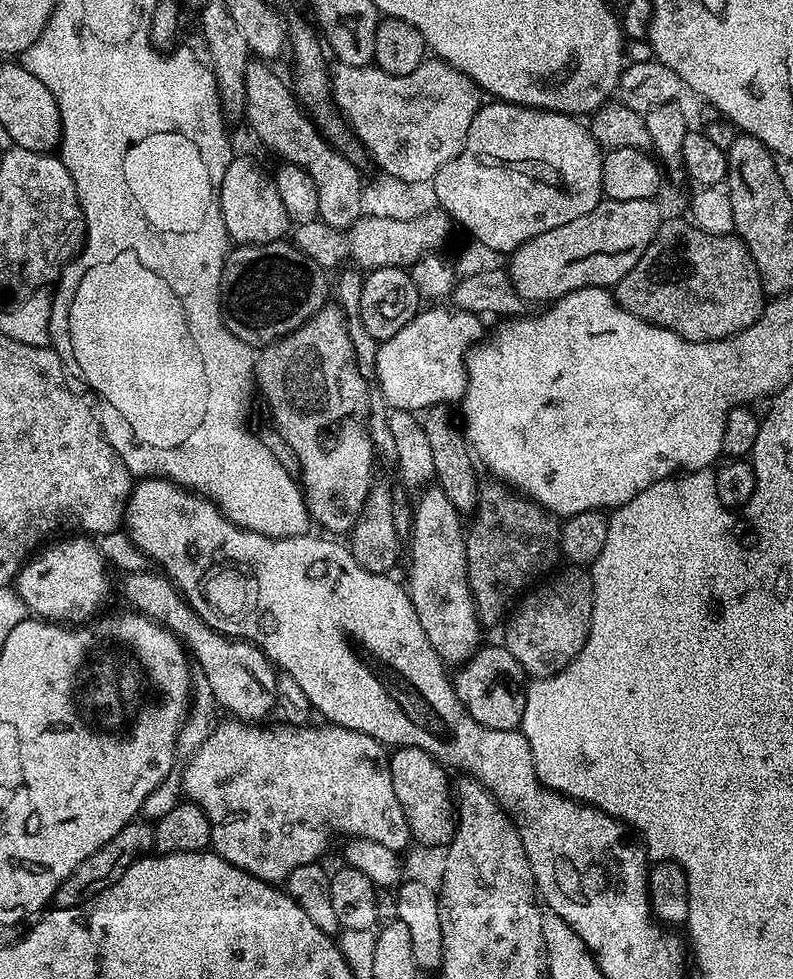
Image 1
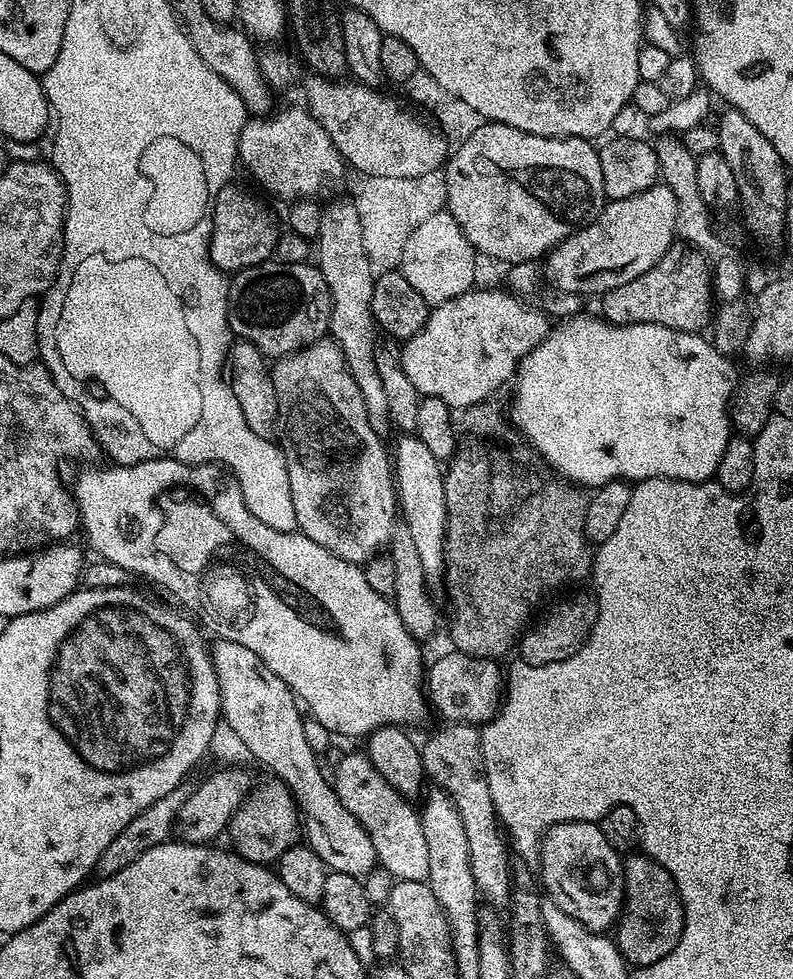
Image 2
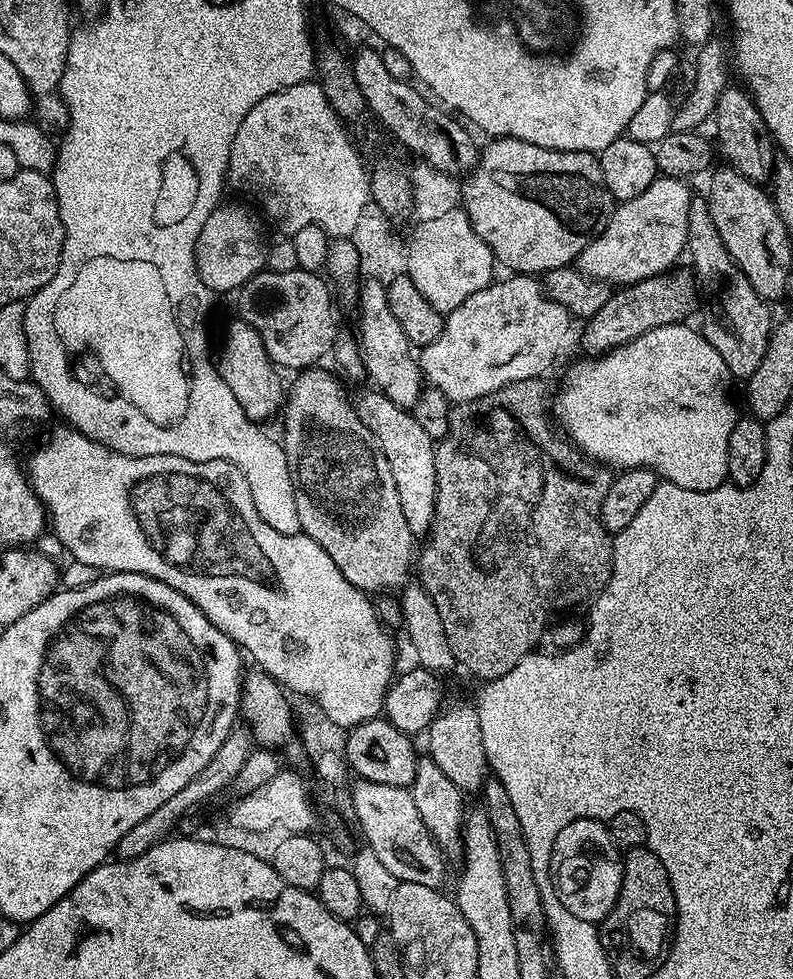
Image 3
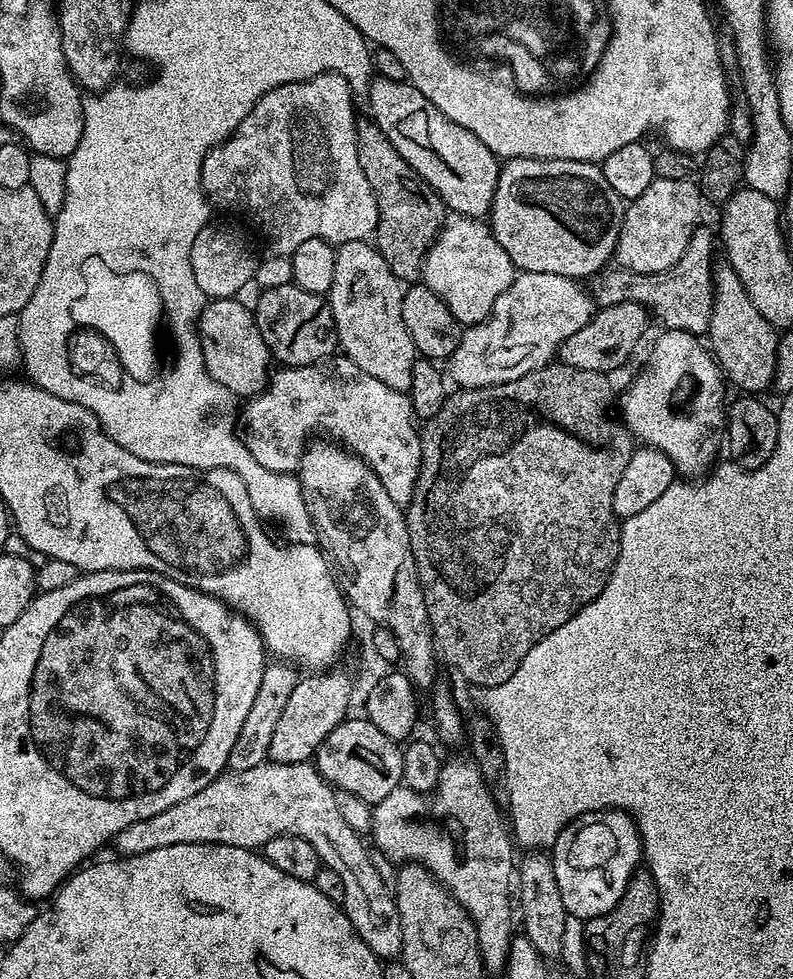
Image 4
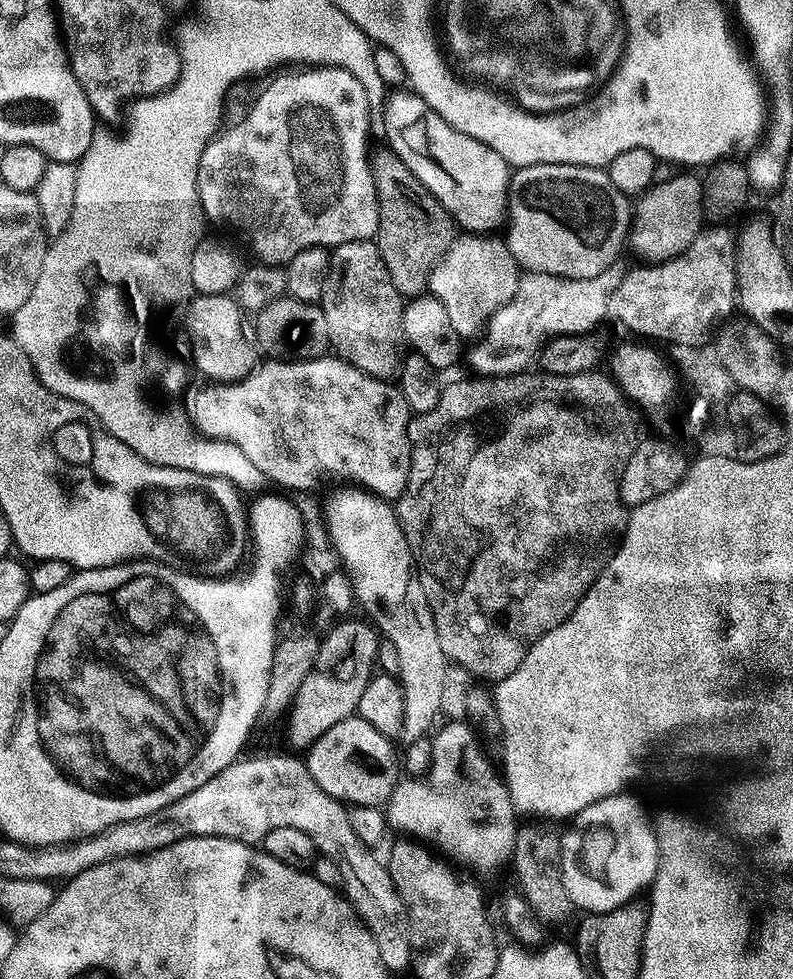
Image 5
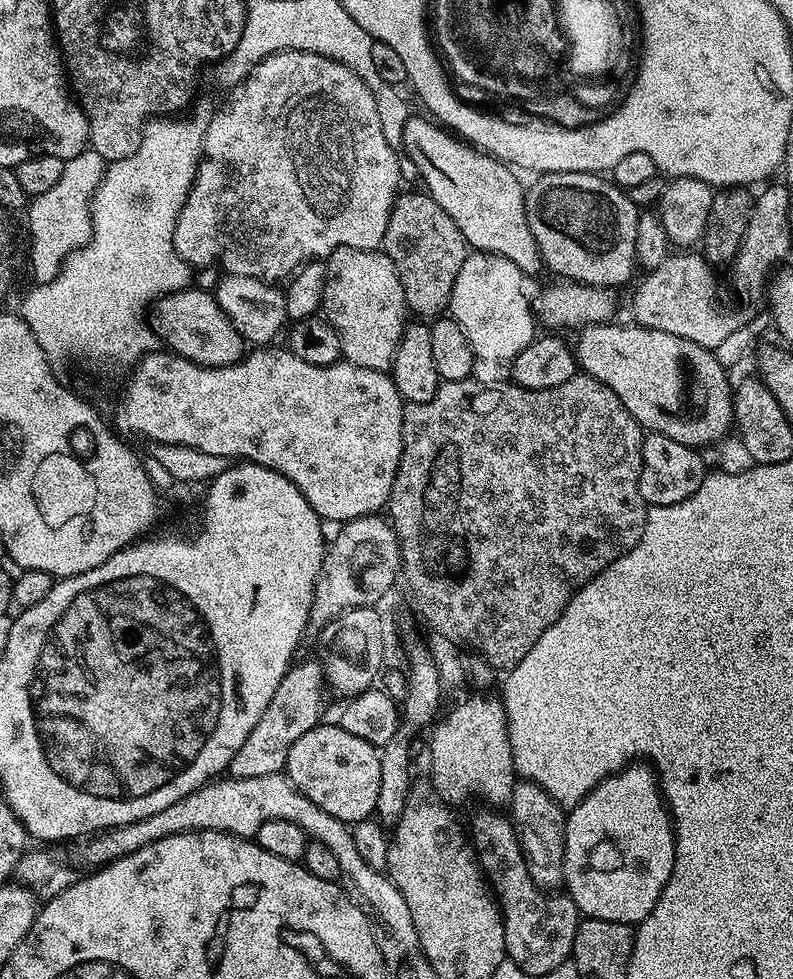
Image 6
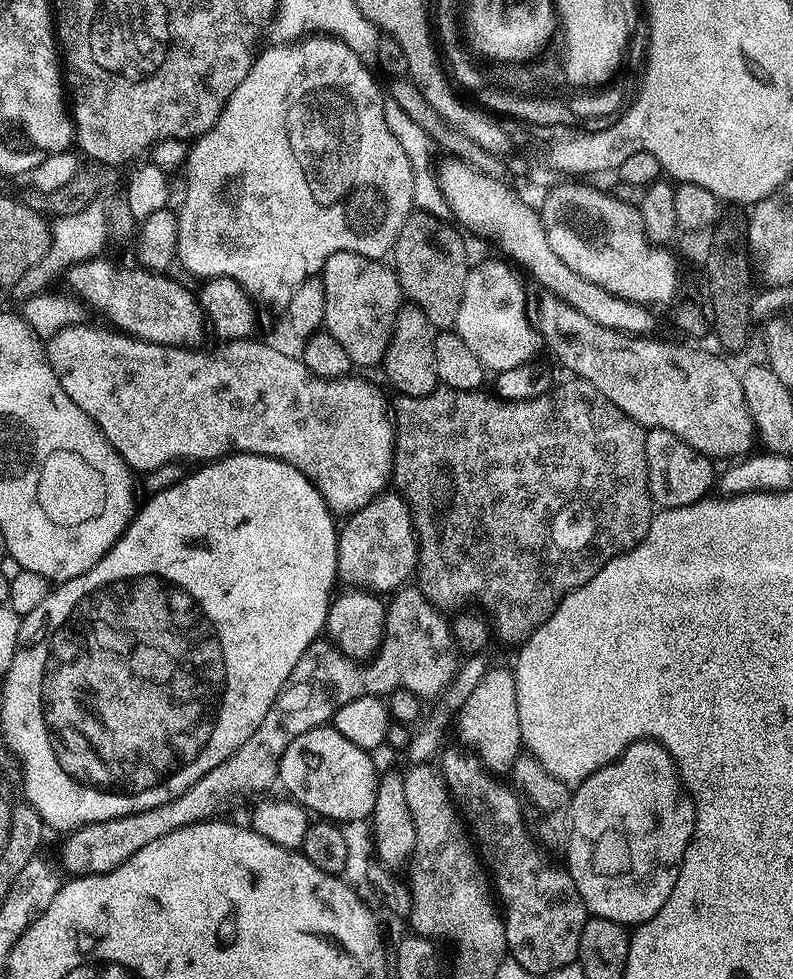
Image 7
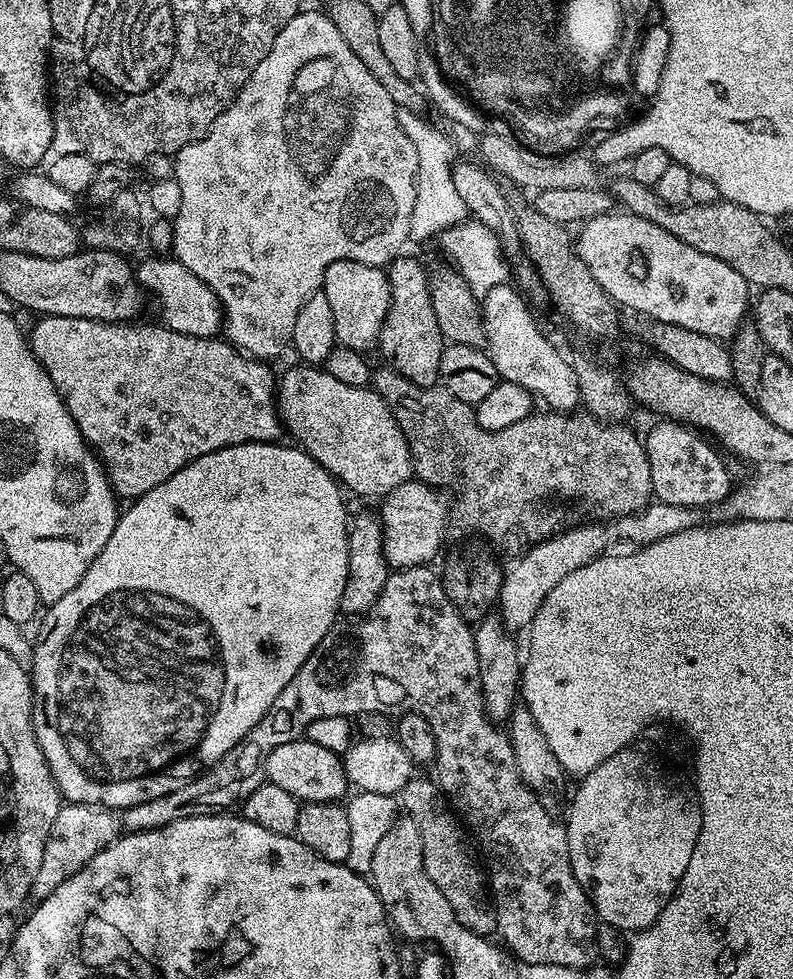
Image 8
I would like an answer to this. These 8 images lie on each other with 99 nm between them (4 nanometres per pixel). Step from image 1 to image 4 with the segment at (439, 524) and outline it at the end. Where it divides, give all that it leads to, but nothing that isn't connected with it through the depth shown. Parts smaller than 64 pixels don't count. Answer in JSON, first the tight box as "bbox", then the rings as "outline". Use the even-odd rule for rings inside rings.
{"bbox":[242,354,420,506],"outline":[[[343,354],[333,355],[317,364],[297,368],[280,366],[277,369],[277,372],[275,369],[271,373],[267,386],[245,403],[248,405],[244,408],[242,439],[250,454],[254,454],[254,462],[258,462],[258,466],[266,466],[266,470],[295,473],[309,439],[307,436],[311,432],[325,432],[328,435],[325,437],[339,442],[355,456],[361,456],[372,467],[382,486],[386,486],[386,494],[390,494],[396,504],[407,506],[412,501],[420,473],[420,434],[407,392],[390,390],[386,382],[370,378],[366,370],[362,370]]]}

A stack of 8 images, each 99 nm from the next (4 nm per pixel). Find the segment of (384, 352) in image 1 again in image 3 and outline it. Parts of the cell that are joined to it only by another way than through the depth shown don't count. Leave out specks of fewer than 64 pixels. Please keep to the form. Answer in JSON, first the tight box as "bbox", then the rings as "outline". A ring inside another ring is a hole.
{"bbox":[418,274,572,403],"outline":[[[514,274],[506,278],[508,279],[500,282],[499,280],[493,281],[476,294],[472,294],[466,298],[462,306],[458,306],[452,312],[447,313],[444,319],[442,334],[439,335],[439,338],[437,338],[434,343],[425,345],[419,353],[418,359],[420,362],[420,370],[425,381],[431,387],[442,390],[451,403],[472,401],[474,398],[485,396],[488,393],[497,392],[502,386],[511,384],[514,381],[535,379],[536,377],[543,375],[543,370],[553,362],[568,334],[570,323],[572,323],[571,317],[564,307],[557,304],[557,302],[552,299],[551,295],[548,295],[544,291],[543,285],[535,277],[528,274]]]}

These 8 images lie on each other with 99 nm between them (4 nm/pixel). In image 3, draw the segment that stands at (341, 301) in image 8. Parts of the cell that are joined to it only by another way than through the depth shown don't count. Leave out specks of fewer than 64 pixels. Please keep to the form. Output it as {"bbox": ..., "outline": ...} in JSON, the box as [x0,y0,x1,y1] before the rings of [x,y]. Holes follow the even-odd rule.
{"bbox":[354,279,426,410],"outline":[[[365,279],[359,285],[359,296],[360,305],[356,308],[354,335],[360,346],[360,357],[364,363],[367,379],[369,381],[372,379],[376,383],[373,384],[375,391],[390,398],[394,406],[410,410],[414,402],[418,402],[420,389],[426,384],[414,346],[406,338],[402,326],[398,326],[398,318],[390,314],[388,289],[383,283],[374,279]]]}

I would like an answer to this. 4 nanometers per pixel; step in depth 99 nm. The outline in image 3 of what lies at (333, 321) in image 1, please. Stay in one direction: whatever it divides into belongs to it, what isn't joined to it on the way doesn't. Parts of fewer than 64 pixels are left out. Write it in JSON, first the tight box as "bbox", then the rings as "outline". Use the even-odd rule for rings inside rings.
{"bbox":[282,366,414,594],"outline":[[[311,366],[303,369],[297,376],[300,377],[293,384],[290,384],[290,387],[287,389],[282,409],[282,417],[284,416],[284,437],[282,437],[282,443],[284,445],[288,469],[292,475],[292,485],[296,487],[296,505],[298,506],[300,532],[303,535],[314,538],[314,542],[318,542],[318,546],[322,546],[322,550],[326,550],[326,554],[330,554],[330,558],[334,558],[334,566],[338,566],[338,570],[342,570],[342,574],[355,588],[360,588],[369,594],[375,594],[379,588],[397,587],[396,589],[399,589],[409,579],[408,562],[411,558],[413,561],[414,558],[414,548],[412,552],[414,537],[410,526],[406,522],[406,514],[402,514],[402,502],[398,502],[398,488],[394,486],[394,474],[390,474],[388,460],[381,454],[379,447],[374,443],[367,426],[361,422],[353,401],[351,399],[348,401],[348,396],[344,393],[343,386],[330,373],[323,372],[320,366]]]}

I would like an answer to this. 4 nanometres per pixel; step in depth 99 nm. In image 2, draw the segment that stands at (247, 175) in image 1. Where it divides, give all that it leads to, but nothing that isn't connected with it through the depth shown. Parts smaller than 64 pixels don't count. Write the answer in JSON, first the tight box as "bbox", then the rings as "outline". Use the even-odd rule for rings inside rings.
{"bbox":[208,182,278,274],"outline":[[[229,182],[214,202],[208,257],[221,272],[235,274],[243,268],[273,259],[277,235],[278,227],[276,228],[275,222],[272,221],[271,214],[264,209],[263,202],[255,200],[246,189],[235,188],[235,183]]]}

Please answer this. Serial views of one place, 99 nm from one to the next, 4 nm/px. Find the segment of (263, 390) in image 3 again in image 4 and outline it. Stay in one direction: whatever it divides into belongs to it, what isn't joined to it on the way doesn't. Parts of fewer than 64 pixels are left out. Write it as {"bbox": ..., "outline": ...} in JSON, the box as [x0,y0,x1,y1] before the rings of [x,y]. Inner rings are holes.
{"bbox":[198,298,270,398],"outline":[[[229,298],[227,300],[209,299],[204,308],[200,311],[198,321],[198,335],[200,337],[200,349],[202,358],[206,362],[206,370],[226,390],[232,392],[233,397],[251,398],[256,396],[264,387],[267,386],[270,379],[270,353],[266,342],[262,342],[262,334],[256,325],[256,317],[253,309],[243,304],[243,299]]]}

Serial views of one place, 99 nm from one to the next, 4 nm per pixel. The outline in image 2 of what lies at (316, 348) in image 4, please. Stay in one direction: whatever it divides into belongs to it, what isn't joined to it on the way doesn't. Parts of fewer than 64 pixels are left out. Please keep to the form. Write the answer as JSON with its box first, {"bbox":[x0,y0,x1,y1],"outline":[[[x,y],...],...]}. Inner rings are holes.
{"bbox":[228,258,332,358],"outline":[[[275,258],[264,260],[260,264],[255,264],[249,268],[243,268],[241,272],[235,273],[228,282],[228,325],[232,328],[233,337],[249,340],[254,346],[258,346],[258,350],[269,358],[279,358],[281,356],[290,356],[293,352],[300,352],[304,348],[308,348],[311,344],[317,344],[319,340],[325,339],[329,335],[330,325],[332,322],[332,295],[326,286],[326,282],[322,278],[319,267],[315,263],[305,262],[302,264],[291,264],[290,262],[282,262]]]}

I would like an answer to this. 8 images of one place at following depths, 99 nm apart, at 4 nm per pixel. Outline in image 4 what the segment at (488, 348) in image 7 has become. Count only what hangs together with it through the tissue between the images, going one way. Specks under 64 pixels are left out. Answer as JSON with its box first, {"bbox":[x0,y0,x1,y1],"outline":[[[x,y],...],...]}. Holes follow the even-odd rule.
{"bbox":[422,216,517,326],"outline":[[[456,216],[449,219],[423,256],[422,283],[446,302],[450,314],[454,314],[461,326],[492,316],[498,296],[511,286],[517,273],[510,254],[498,246],[491,227],[480,218]]]}

